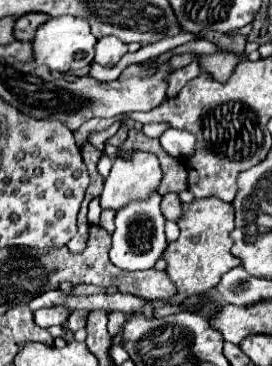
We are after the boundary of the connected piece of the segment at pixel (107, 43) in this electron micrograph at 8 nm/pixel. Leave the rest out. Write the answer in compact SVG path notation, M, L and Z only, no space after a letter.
M103 36L95 44L95 62L107 68L115 66L127 54L127 44L115 36Z

